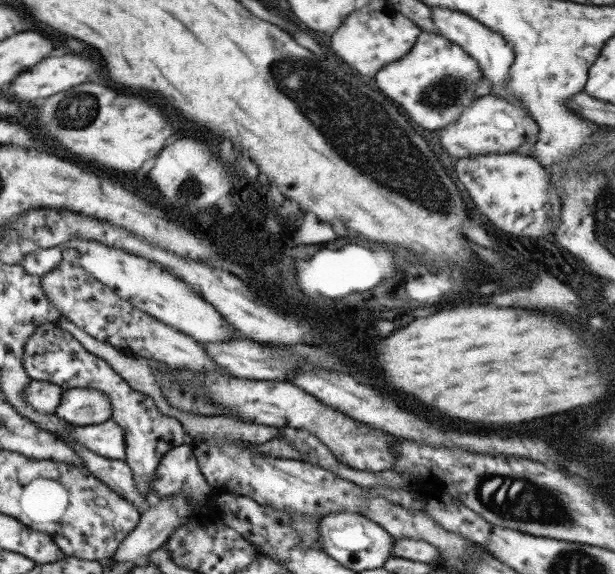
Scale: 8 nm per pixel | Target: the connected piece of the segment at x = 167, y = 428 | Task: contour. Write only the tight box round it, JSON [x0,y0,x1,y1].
[22,322,185,500]

